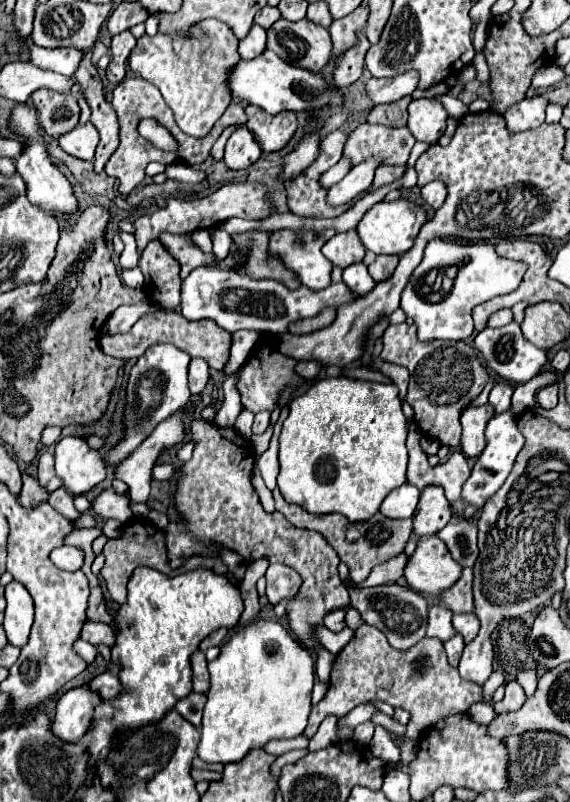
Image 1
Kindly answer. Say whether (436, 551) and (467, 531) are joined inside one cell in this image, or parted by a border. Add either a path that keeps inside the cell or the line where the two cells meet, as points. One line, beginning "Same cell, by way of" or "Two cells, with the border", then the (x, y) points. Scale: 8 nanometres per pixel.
Two cells, with the border (435, 534), (441, 541), (445, 542), (451, 557), (464, 568)

